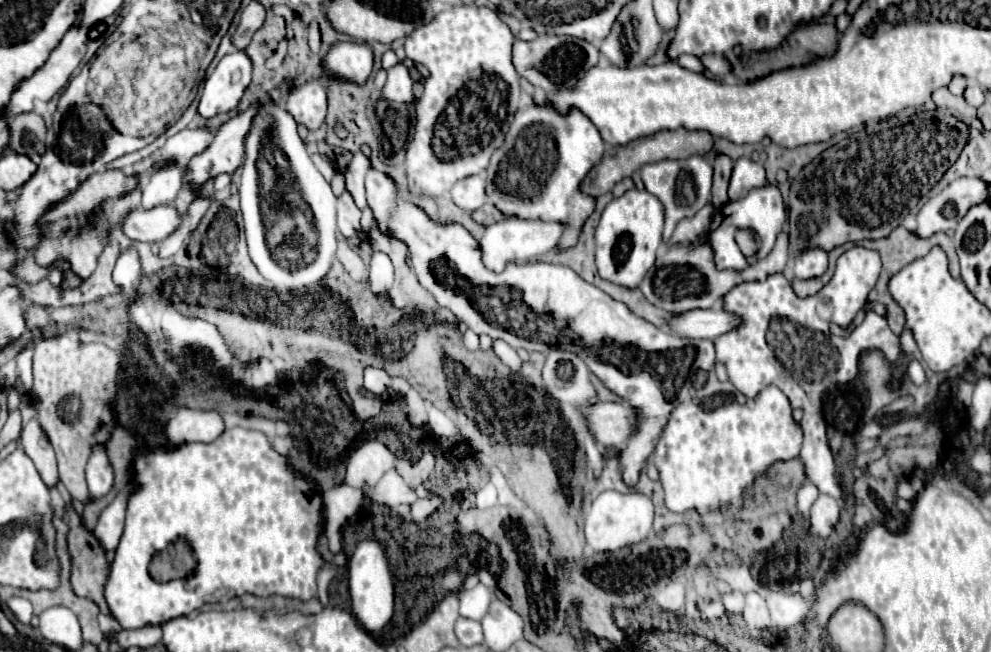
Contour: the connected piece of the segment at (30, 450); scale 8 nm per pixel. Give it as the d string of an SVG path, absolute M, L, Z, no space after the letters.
M31 419L21 433L21 447L23 451L31 457L35 463L43 483L47 487L57 487L59 477L57 477L57 461L55 461L55 451L51 443L47 443L47 435L43 435L43 429L39 427L37 419Z

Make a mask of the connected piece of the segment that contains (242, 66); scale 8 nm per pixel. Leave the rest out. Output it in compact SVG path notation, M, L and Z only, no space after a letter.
M233 51L225 55L211 77L205 81L205 89L197 107L197 113L205 119L227 113L237 107L247 85L251 81L251 59L245 51Z

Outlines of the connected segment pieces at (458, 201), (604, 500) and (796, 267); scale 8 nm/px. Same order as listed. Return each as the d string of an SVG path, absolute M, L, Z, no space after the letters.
M471 175L457 181L451 189L453 203L463 211L477 211L485 201L485 179L481 175Z
M603 491L585 517L585 537L591 551L617 551L627 543L639 543L653 531L653 501L637 491Z
M805 251L803 255L795 255L793 259L793 275L797 279L813 279L821 277L827 271L827 253L825 251Z

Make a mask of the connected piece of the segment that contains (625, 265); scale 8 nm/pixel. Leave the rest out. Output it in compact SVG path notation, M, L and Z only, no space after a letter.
M629 189L625 195L613 199L597 225L595 231L595 265L603 279L635 289L643 281L643 275L653 267L655 253L663 233L663 205L649 191Z

